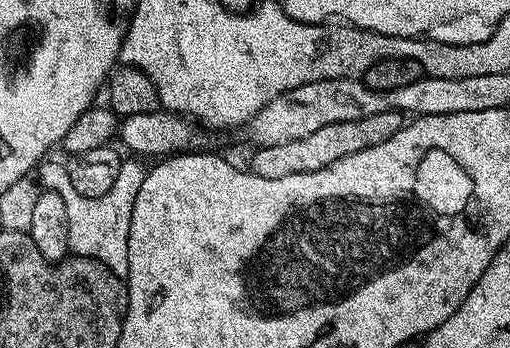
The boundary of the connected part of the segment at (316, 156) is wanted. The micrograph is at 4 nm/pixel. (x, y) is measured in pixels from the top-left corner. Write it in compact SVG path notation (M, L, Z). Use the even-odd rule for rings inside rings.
M394 111L378 113L354 121L325 125L322 129L311 133L310 137L304 137L302 140L253 150L250 170L253 175L271 179L290 177L294 173L314 173L318 169L326 169L326 165L334 165L334 161L342 161L342 157L350 157L350 153L358 153L374 145L382 145L382 141L390 141L390 137L394 137L394 133L398 133L398 129L402 129L405 122L405 116Z

